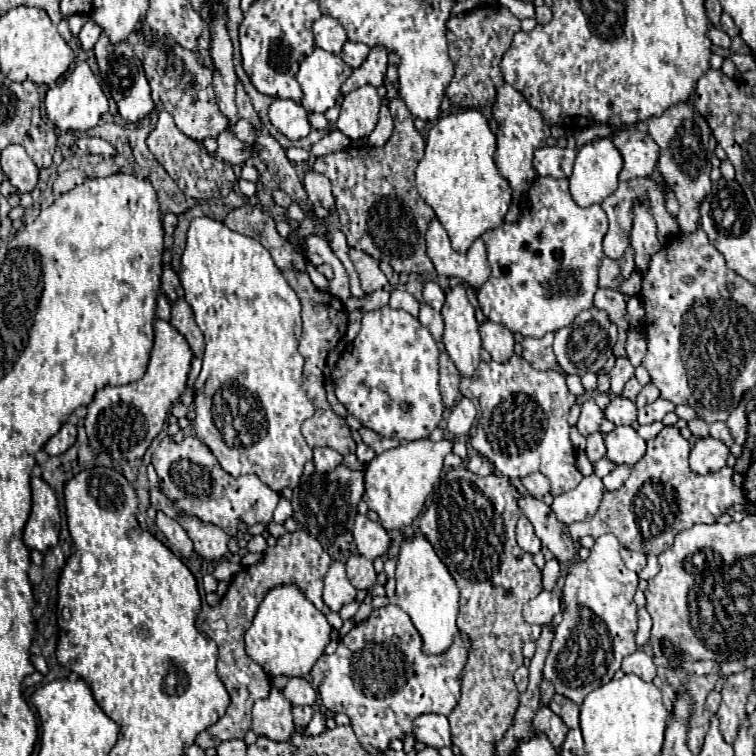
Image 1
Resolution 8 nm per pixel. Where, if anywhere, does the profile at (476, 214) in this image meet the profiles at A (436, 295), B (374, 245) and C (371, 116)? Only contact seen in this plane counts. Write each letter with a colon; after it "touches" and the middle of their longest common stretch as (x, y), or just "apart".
A: apart
B: touches (415, 182)
C: apart

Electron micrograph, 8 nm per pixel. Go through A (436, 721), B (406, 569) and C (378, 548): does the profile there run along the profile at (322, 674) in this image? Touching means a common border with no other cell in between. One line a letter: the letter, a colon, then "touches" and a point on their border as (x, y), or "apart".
A: touches (426, 713)
B: touches (420, 635)
C: apart

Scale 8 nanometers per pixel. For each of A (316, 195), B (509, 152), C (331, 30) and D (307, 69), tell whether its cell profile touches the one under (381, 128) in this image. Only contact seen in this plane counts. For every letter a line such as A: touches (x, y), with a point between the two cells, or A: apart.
A: apart
B: apart
C: apart
D: apart

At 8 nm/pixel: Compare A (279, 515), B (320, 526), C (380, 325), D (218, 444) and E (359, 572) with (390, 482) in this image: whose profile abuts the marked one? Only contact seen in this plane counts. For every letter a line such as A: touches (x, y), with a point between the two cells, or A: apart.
A: apart
B: touches (364, 482)
C: touches (415, 439)
D: apart
E: apart

